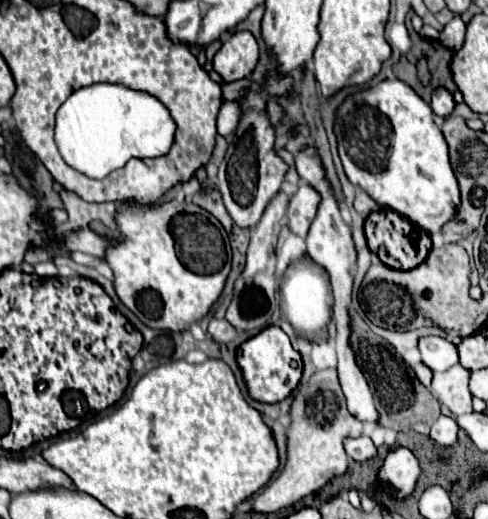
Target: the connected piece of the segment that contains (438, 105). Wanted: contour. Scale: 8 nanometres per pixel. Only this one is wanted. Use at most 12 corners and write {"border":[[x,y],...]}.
{"border":[[444,87],[432,93],[432,111],[452,115],[456,107],[452,93]]}

